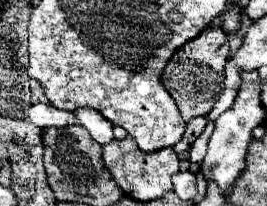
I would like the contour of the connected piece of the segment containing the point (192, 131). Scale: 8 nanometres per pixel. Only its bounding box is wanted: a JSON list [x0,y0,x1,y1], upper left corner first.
[173,116,207,154]

